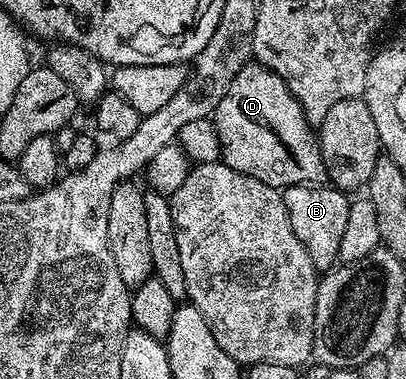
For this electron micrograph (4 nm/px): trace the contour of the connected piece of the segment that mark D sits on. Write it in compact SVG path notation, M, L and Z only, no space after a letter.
M251 60L244 68L240 68L240 72L236 72L236 80L232 80L228 92L224 92L224 100L220 100L220 104L215 108L212 121L216 136L220 140L220 160L228 168L279 188L318 184L323 181L326 165L318 147L315 127L304 116L304 108L300 108L288 84L280 80L276 72L264 68L259 62Z

